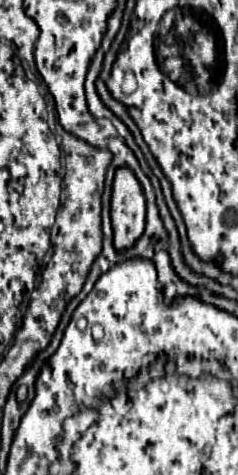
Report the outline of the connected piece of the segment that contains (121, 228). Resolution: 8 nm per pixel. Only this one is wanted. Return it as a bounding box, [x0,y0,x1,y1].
[112,168,146,250]

